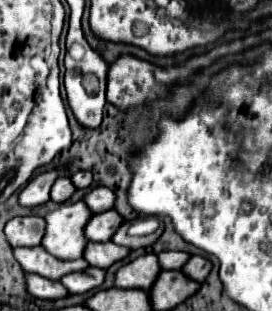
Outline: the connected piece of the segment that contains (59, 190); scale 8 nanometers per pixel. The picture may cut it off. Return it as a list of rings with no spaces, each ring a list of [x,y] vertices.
[[[60,177],[52,187],[52,201],[66,203],[74,195],[74,191],[76,191],[76,187],[72,185],[72,181],[68,177]]]

